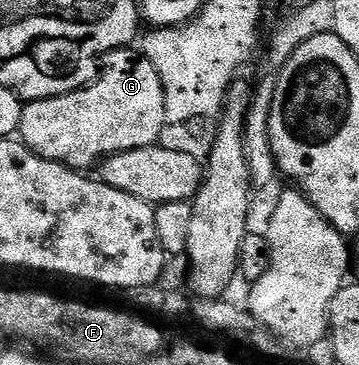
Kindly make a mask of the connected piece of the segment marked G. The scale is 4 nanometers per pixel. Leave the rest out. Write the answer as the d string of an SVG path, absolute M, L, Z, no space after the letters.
M132 47L116 48L114 52L104 57L103 67L100 69L99 75L93 83L81 88L78 92L68 92L62 96L55 98L47 98L46 100L31 100L26 103L23 110L23 122L19 139L26 148L30 148L36 156L41 156L44 160L58 160L60 164L65 164L69 168L78 170L89 170L101 163L106 156L113 156L116 152L126 152L127 150L139 150L140 148L151 148L158 143L157 140L161 136L161 131L167 128L165 122L165 95L163 94L163 82L159 82L159 74L155 70L155 66L151 66L151 62L140 51L133 52Z

